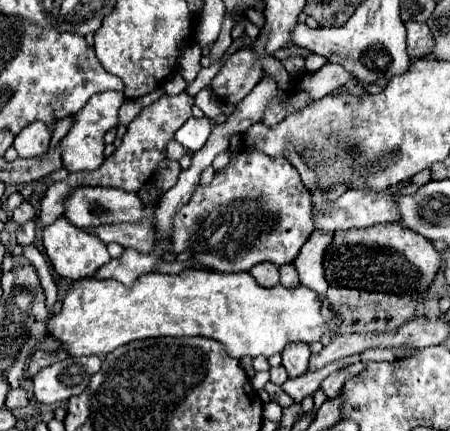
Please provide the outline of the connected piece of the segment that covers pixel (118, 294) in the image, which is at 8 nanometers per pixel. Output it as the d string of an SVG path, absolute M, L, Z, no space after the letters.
M186 268L180 274L142 274L132 286L124 286L116 280L94 280L94 278L82 278L72 284L68 290L62 312L48 320L48 332L58 338L64 346L68 346L68 352L72 356L102 356L112 350L116 350L122 344L128 344L132 340L142 338L158 338L158 336L206 336L212 340L218 340L226 346L228 354L232 358L256 358L264 354L266 358L274 354L282 354L284 346L292 342L304 342L312 344L322 340L324 334L334 334L340 328L340 318L330 308L330 324L324 320L322 314L322 300L320 296L306 288L298 286L288 290L282 284L276 284L272 288L260 286L248 272L238 274L222 274L212 270L192 270Z

